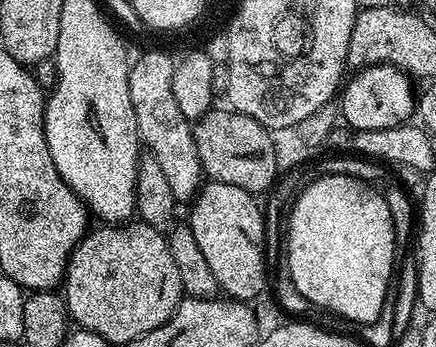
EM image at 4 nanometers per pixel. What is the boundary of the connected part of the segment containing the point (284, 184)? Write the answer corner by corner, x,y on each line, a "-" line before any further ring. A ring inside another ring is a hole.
332,155
336,157
324,157
321,161
308,161
305,165
300,165
297,169
288,169
279,174
278,180
267,194
266,212
264,215
264,231
266,234
266,260
271,266
270,277
280,288
280,301
284,304
284,309
292,313
296,309
298,294
292,286
292,277
288,274
286,264
286,222
292,211
292,204
296,201
296,196
306,188
311,181
316,181
319,177
330,175
346,175
347,177
359,177
360,180
369,183
375,182
375,177
379,175
381,166
371,159
365,159
359,155

